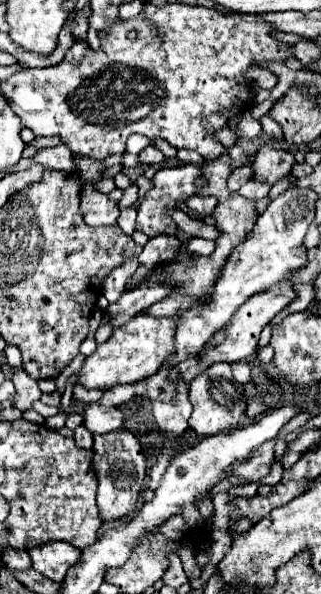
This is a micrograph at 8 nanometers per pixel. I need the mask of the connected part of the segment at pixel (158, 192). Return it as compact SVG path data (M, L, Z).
M179 165L179 167L163 167L155 173L153 177L153 187L145 195L143 205L140 205L137 211L136 229L143 231L149 237L157 235L177 235L177 223L173 223L169 211L177 209L179 203L185 203L189 197L199 195L201 187L205 185L205 179L201 175L199 165Z

